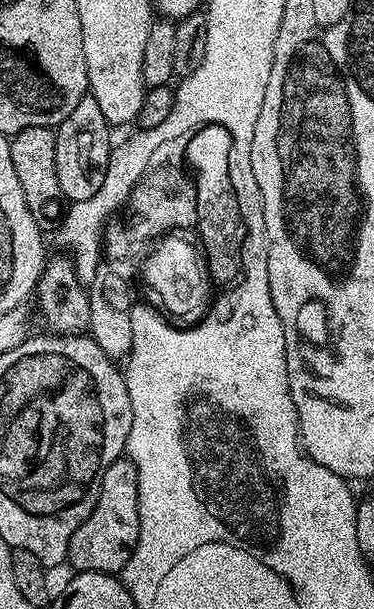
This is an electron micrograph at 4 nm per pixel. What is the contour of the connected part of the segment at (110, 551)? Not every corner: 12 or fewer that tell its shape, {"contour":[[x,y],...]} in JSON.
{"contour":[[129,457],[104,471],[68,565],[121,574],[140,539],[138,476]]}

